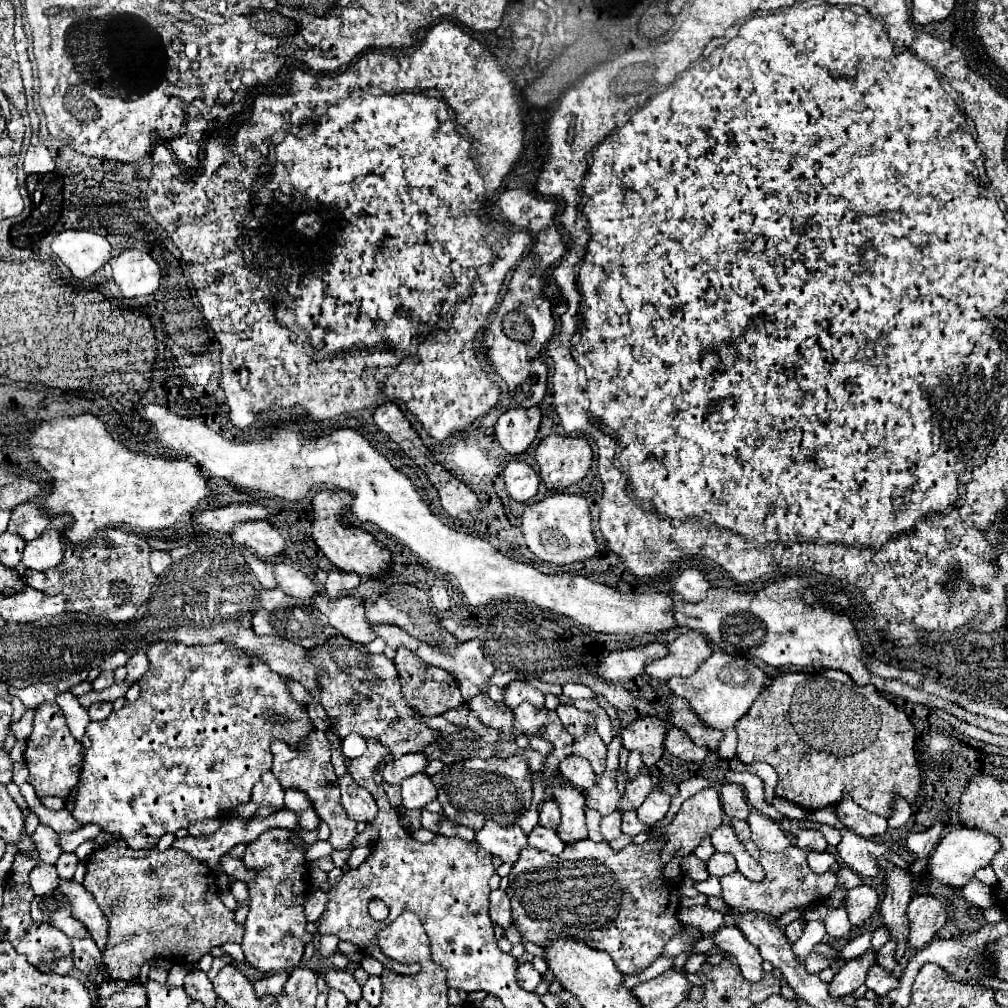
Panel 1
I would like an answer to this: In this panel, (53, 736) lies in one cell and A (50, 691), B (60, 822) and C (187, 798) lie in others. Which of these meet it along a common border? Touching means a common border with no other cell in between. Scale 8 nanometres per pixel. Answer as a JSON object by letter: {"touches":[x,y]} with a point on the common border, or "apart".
{"A":{"touches":[43,703]},"B":{"touches":[34,789]},"C":{"touches":[81,768]}}

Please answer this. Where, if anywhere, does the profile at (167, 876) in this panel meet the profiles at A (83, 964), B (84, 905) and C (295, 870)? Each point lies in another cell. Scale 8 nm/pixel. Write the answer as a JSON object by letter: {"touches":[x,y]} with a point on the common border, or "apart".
{"A":{"touches":[105,967]},"B":{"touches":[101,910]},"C":{"touches":[243,933]}}

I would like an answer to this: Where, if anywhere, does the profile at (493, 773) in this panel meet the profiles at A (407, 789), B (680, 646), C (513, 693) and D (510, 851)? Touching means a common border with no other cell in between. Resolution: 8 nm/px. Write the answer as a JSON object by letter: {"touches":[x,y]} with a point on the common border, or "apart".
{"A":{"touches":[435,786]},"B":"apart","C":"apart","D":{"touches":[496,823]}}

